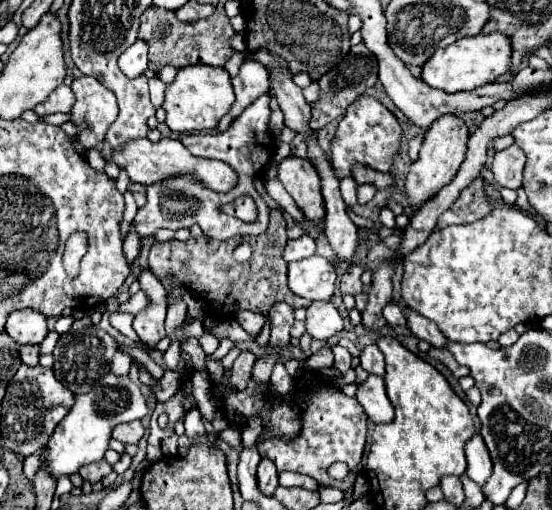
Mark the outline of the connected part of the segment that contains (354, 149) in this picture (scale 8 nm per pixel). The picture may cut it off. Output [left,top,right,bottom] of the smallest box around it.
[330,96,402,180]

